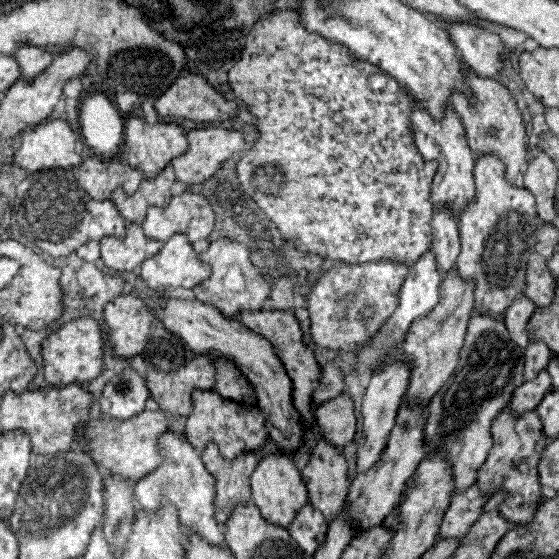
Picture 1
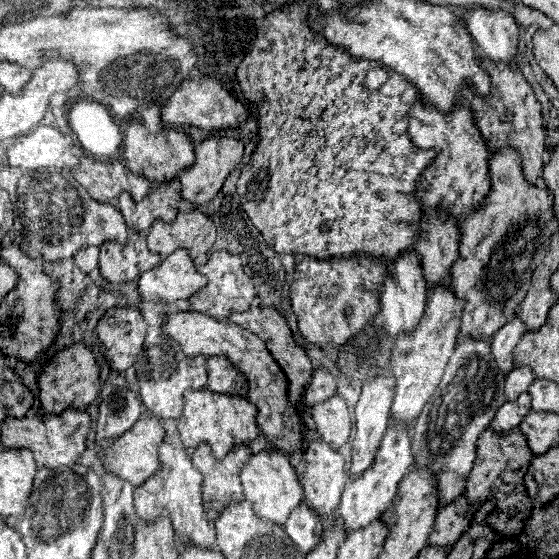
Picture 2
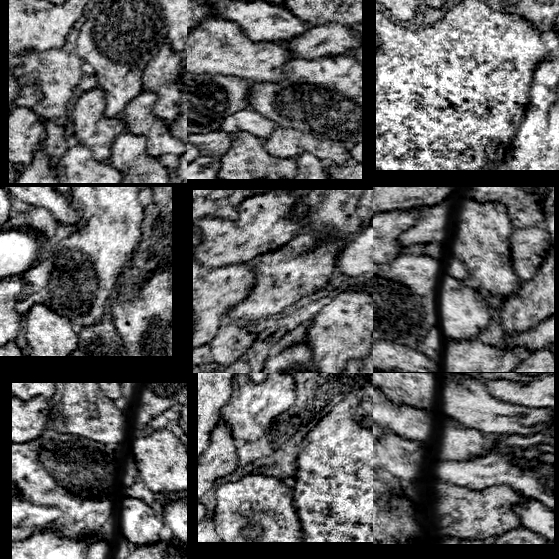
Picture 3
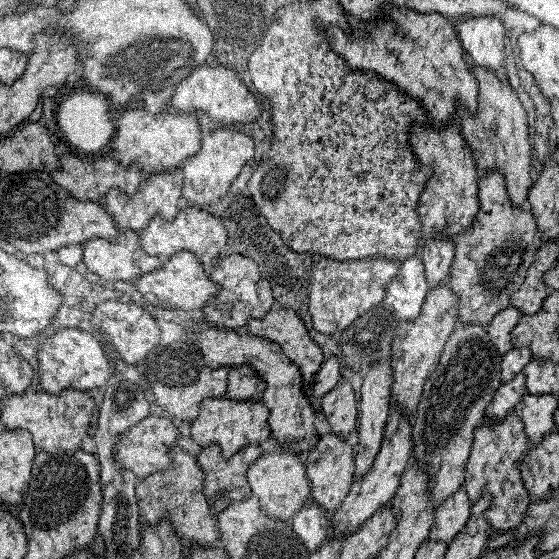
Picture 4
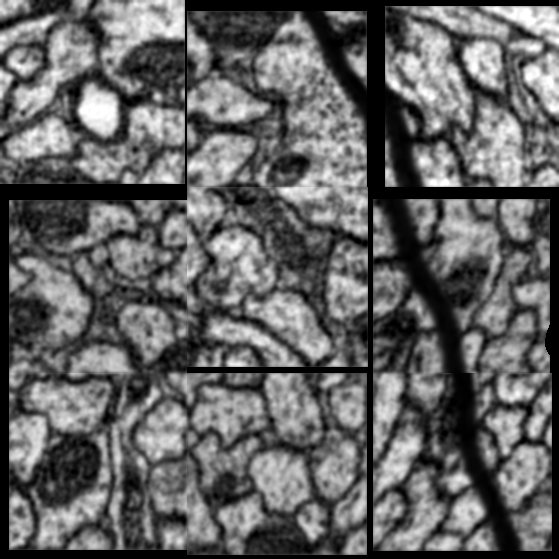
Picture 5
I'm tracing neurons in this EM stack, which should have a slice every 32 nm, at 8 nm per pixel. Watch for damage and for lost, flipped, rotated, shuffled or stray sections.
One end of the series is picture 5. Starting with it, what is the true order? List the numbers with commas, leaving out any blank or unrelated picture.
5, 4, 2, 1, 3

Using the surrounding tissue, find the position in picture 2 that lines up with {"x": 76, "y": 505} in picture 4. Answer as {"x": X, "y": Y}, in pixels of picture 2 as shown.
{"x": 76, "y": 515}

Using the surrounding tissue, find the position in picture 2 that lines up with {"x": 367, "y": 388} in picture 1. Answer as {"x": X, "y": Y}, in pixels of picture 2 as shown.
{"x": 360, "y": 392}

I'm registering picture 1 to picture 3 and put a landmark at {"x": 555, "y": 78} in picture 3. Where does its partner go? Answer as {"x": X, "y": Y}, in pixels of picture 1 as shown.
{"x": 316, "y": 10}

